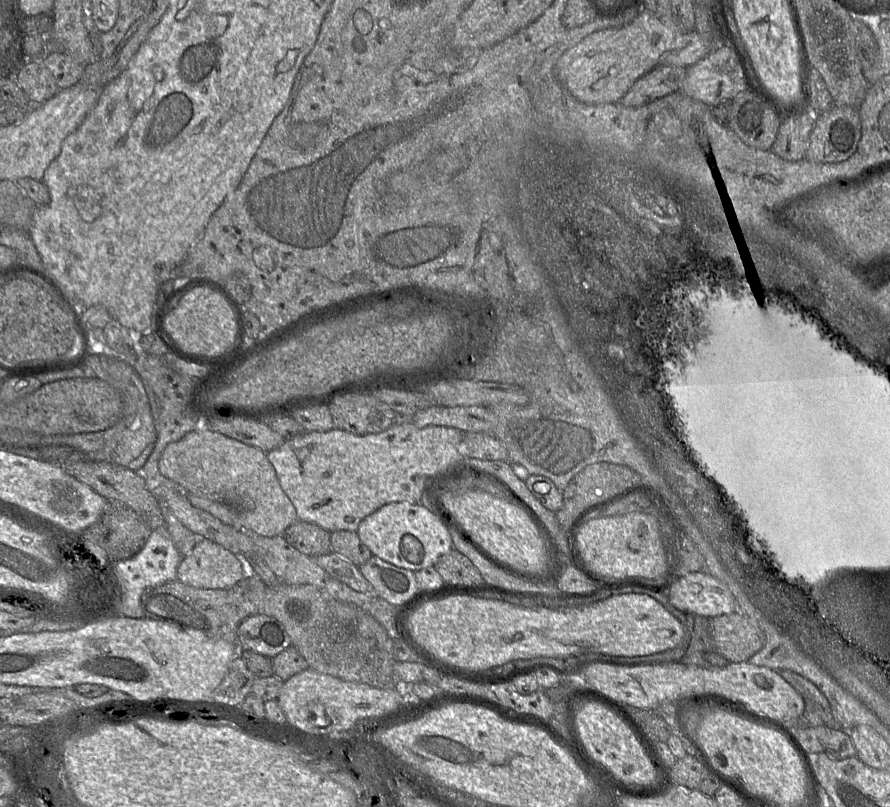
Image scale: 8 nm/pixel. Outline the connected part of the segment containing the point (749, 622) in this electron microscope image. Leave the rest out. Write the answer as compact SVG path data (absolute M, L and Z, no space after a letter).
M733 612L710 619L713 651L729 663L748 661L765 644L758 624L744 614Z

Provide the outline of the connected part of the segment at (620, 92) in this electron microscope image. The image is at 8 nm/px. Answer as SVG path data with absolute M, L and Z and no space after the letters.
M642 8L640 13L627 25L592 33L565 51L556 63L555 76L571 95L584 103L620 102L638 79L662 62L664 54L673 47L673 42L679 33L679 27L674 18L673 20L660 20Z

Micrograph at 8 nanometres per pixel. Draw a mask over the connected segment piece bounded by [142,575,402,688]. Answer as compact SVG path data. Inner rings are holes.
M253 575L228 589L196 588L178 579L146 588L142 594L143 618L179 625L183 629L194 629L206 637L221 637L237 643L239 624L248 616L264 614L282 624L291 639L291 644L306 660L308 667L344 681L368 684L375 688L402 688L394 673L393 640L385 628L369 613L360 611L355 605L335 600L312 585L279 584L267 587Z

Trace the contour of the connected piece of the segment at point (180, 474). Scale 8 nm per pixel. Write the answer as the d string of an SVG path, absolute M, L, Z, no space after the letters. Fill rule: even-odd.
M206 427L195 429L180 440L169 443L159 460L159 470L166 478L177 483L186 494L220 500L235 509L242 509L243 530L246 532L275 537L283 535L285 530L298 520L296 509L282 490L275 469L267 458L267 452Z

